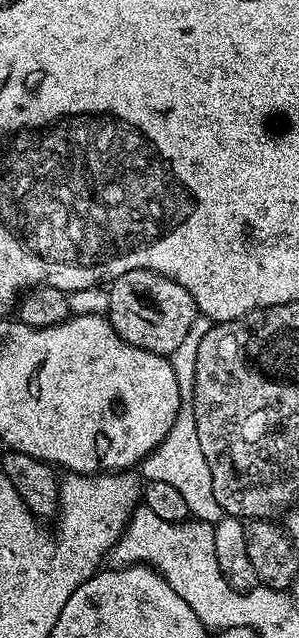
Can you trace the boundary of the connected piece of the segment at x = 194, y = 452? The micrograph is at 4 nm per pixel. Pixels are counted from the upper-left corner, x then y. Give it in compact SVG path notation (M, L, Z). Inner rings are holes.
M197 314L189 332L178 345L174 353L169 356L174 375L178 380L178 389L181 393L181 408L174 425L167 437L143 460L140 464L142 479L147 481L162 481L175 487L182 494L187 503L189 514L199 522L215 524L224 514L218 501L214 498L213 482L211 480L210 465L202 454L202 445L198 440L198 429L194 422L191 393L194 387L194 370L197 364L198 348L202 339L209 332L212 321L204 315Z

